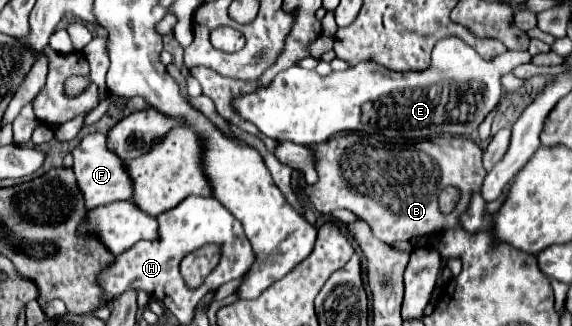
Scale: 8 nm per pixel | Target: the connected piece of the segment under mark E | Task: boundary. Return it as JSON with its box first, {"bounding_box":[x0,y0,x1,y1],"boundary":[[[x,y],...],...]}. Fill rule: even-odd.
{"bounding_box":[234,37,528,145],"boundary":[[[444,37],[436,43],[432,63],[424,71],[400,73],[376,61],[362,61],[346,71],[320,77],[294,67],[276,75],[268,87],[234,99],[234,109],[264,135],[302,145],[322,143],[338,133],[352,131],[402,141],[420,141],[444,133],[470,137],[500,101],[500,75],[528,61],[528,51],[506,51],[486,61],[460,37]]]}

